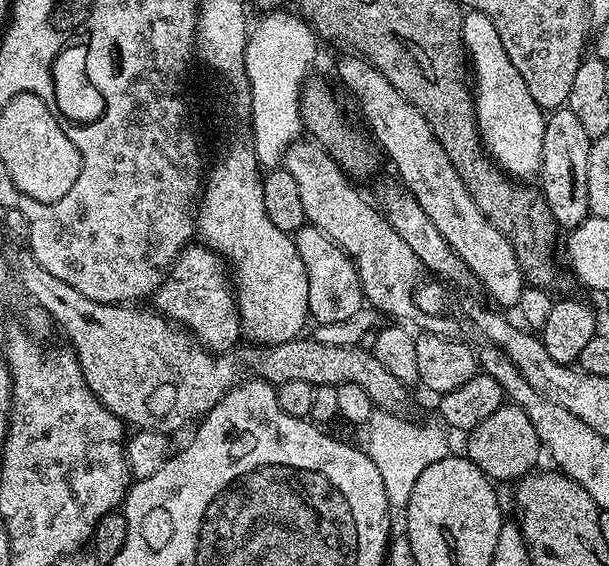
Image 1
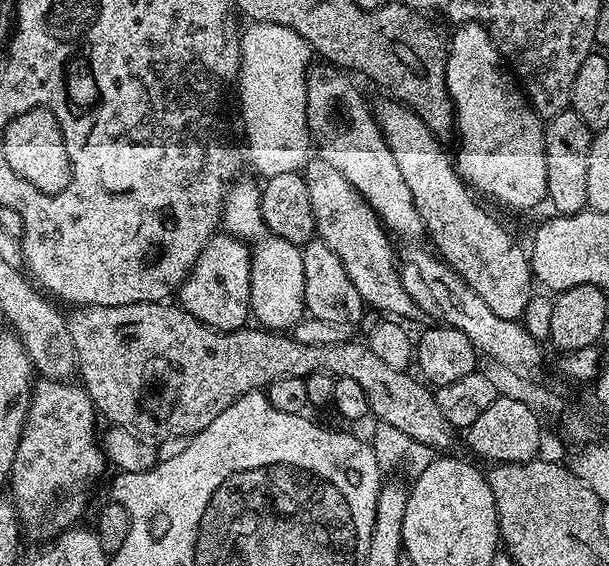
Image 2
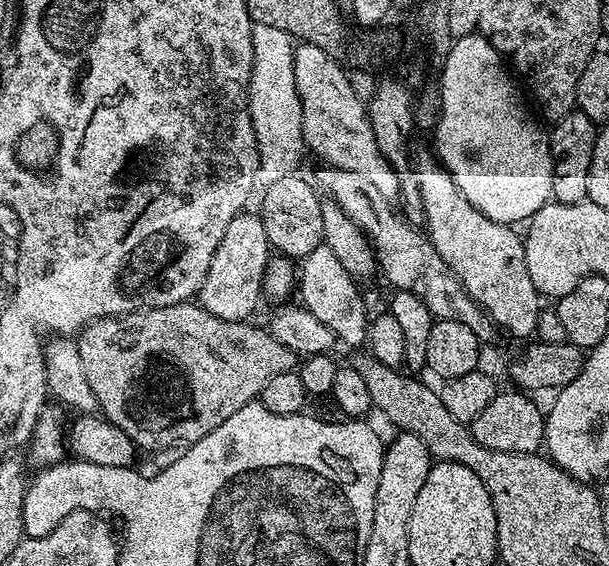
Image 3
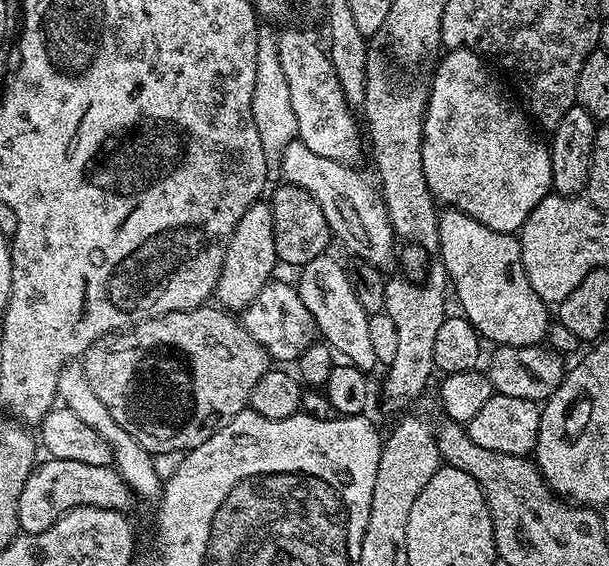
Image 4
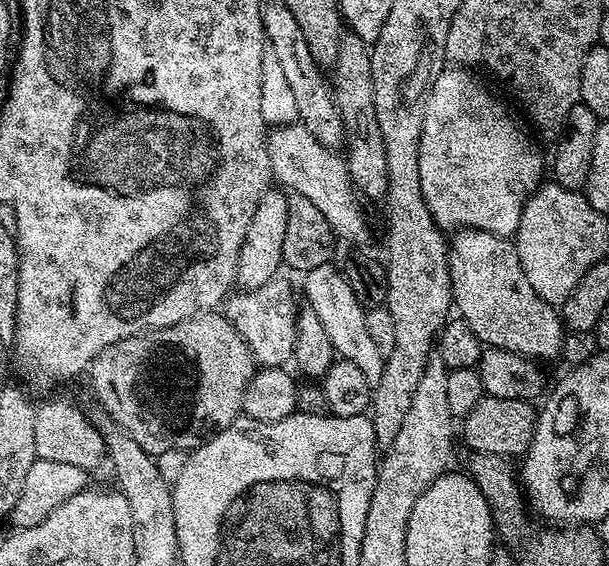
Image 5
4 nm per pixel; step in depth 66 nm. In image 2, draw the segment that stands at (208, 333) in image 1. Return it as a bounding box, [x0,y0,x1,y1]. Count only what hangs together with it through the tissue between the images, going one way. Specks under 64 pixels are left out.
[178,234,252,332]

